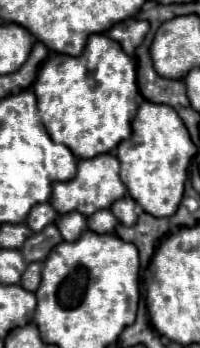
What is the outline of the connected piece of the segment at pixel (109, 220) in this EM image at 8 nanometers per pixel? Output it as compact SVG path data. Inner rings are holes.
M97 210L95 214L91 214L91 218L87 218L89 230L95 230L97 234L109 234L115 230L117 226L117 218L111 214L111 210Z

